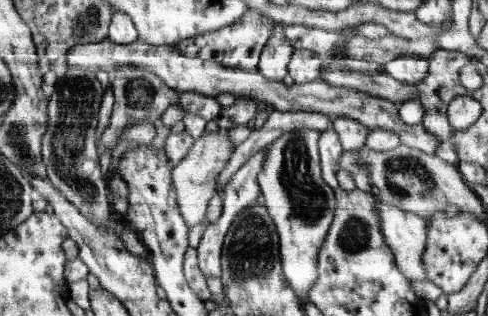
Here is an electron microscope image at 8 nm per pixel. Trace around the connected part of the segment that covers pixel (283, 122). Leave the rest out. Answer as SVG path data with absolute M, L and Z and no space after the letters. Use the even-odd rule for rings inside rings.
M271 112L262 128L254 129L247 139L238 143L234 148L227 166L217 176L216 194L222 196L224 187L234 173L249 160L248 158L251 158L251 155L254 155L260 148L277 140L284 132L303 126L325 131L327 128L332 128L330 119L329 115L317 112Z

